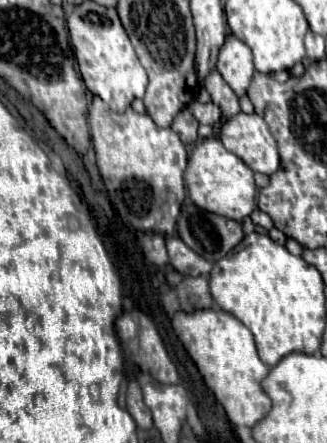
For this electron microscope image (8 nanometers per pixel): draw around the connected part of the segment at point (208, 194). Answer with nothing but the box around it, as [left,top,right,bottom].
[185,137,257,221]

